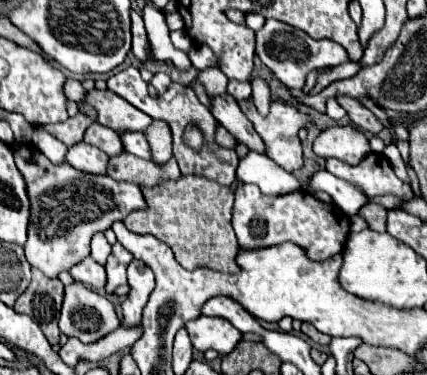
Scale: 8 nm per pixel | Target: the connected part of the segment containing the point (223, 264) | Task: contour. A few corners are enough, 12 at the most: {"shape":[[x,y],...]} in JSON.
{"shape":[[205,176],[143,188],[123,222],[195,270],[237,272],[233,192]]}

